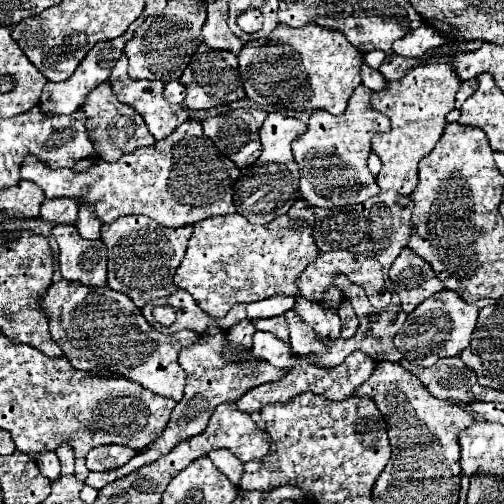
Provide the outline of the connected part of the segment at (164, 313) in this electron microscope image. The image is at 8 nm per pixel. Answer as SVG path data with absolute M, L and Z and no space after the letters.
M157 306L157 308L153 310L153 316L155 316L155 320L159 320L163 326L173 324L176 320L176 312L171 306Z

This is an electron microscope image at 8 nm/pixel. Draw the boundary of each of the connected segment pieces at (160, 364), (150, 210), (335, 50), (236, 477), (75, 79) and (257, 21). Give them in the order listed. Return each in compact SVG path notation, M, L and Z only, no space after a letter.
M71 280L53 282L43 296L43 310L49 316L49 330L53 340L61 346L73 368L83 372L109 370L117 372L159 396L173 400L183 398L185 372L177 362L181 348L201 340L197 332L181 330L165 336L149 326L141 310L121 292L103 288L89 288Z
M187 120L169 134L169 138L153 146L137 148L117 162L99 160L87 172L75 174L71 168L49 168L37 156L25 156L21 178L43 188L47 198L71 196L81 204L95 204L97 218L105 224L119 216L143 214L165 228L195 224L207 216L233 214L233 184L239 178L239 168L203 134L199 120Z
M279 24L267 44L251 42L243 46L237 60L245 94L257 106L293 112L327 110L331 114L341 114L347 108L349 96L361 84L363 54L345 40L343 32L317 24L307 24L303 28Z
M219 448L219 450L209 452L207 456L219 468L219 472L223 472L231 480L231 484L239 486L241 472L243 472L243 462L237 460L237 456L233 456L233 452L229 452L227 448Z
M109 42L95 44L95 46L89 50L89 56L85 56L85 60L77 66L77 72L75 72L69 80L57 82L57 84L53 84L53 82L47 82L47 84L45 84L43 94L41 94L41 102L39 102L41 112L53 116L53 114L73 114L75 110L79 110L81 104L85 102L87 94L89 94L95 86L99 86L101 82L105 82L105 80L109 78L109 74L111 74L111 70L113 70L115 62L119 60L119 56L121 56L121 52L115 50L113 44L109 44Z
M247 10L237 18L237 24L243 32L257 32L261 28L261 22L263 22L263 18L261 18L259 10Z

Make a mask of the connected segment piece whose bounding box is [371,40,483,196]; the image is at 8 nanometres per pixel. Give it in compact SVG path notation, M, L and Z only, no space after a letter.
M481 40L463 42L461 46L441 46L437 48L437 56L431 58L427 64L419 64L413 70L409 70L401 80L391 82L385 90L373 92L371 102L373 108L381 110L391 120L389 132L379 132L373 136L371 146L373 152L381 158L383 168L377 174L377 184L381 190L395 190L405 196L409 196L415 186L419 184L417 176L417 164L423 156L427 156L435 144L439 142L443 130L445 130L445 116L455 108L455 94L459 90L459 80L451 68L449 56L455 50L477 50L481 48Z

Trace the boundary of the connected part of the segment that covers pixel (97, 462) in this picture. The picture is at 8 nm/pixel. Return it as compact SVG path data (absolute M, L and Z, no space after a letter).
M107 444L107 446L97 446L87 454L87 468L93 472L103 472L103 470L113 470L123 464L127 464L137 450L125 448L119 444Z

